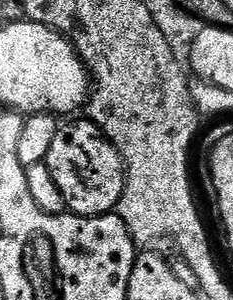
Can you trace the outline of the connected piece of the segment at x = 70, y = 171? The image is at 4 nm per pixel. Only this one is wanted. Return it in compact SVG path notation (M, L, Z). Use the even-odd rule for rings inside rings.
M90 119L75 121L72 125L64 124L57 131L57 139L53 139L53 147L49 147L49 155L45 164L49 167L49 175L53 175L53 183L57 183L61 195L65 195L68 210L77 217L99 217L102 213L110 213L116 208L127 184L127 174L123 168L123 157L115 146L104 137L99 128Z

